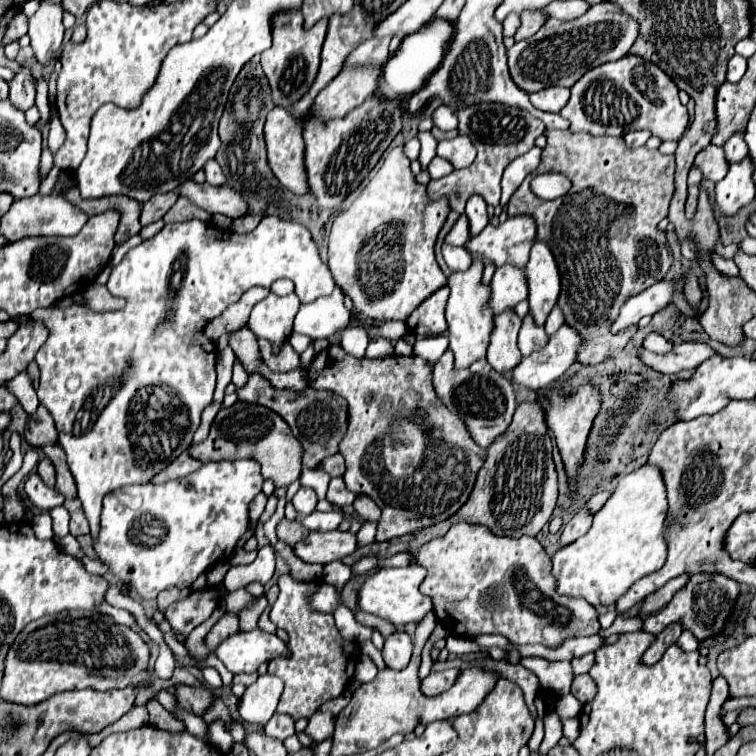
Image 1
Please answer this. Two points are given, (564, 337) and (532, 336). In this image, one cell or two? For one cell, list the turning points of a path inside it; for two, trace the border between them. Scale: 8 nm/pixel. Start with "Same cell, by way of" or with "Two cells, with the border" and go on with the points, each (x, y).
Two cells, with the border (522, 357), (527, 357), (529, 354), (534, 353), (536, 349), (546, 346), (549, 335)

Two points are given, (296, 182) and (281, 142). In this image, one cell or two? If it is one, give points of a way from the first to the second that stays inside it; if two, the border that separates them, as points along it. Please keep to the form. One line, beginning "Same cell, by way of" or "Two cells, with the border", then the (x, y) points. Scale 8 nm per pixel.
Same cell, by way of (282, 163)

